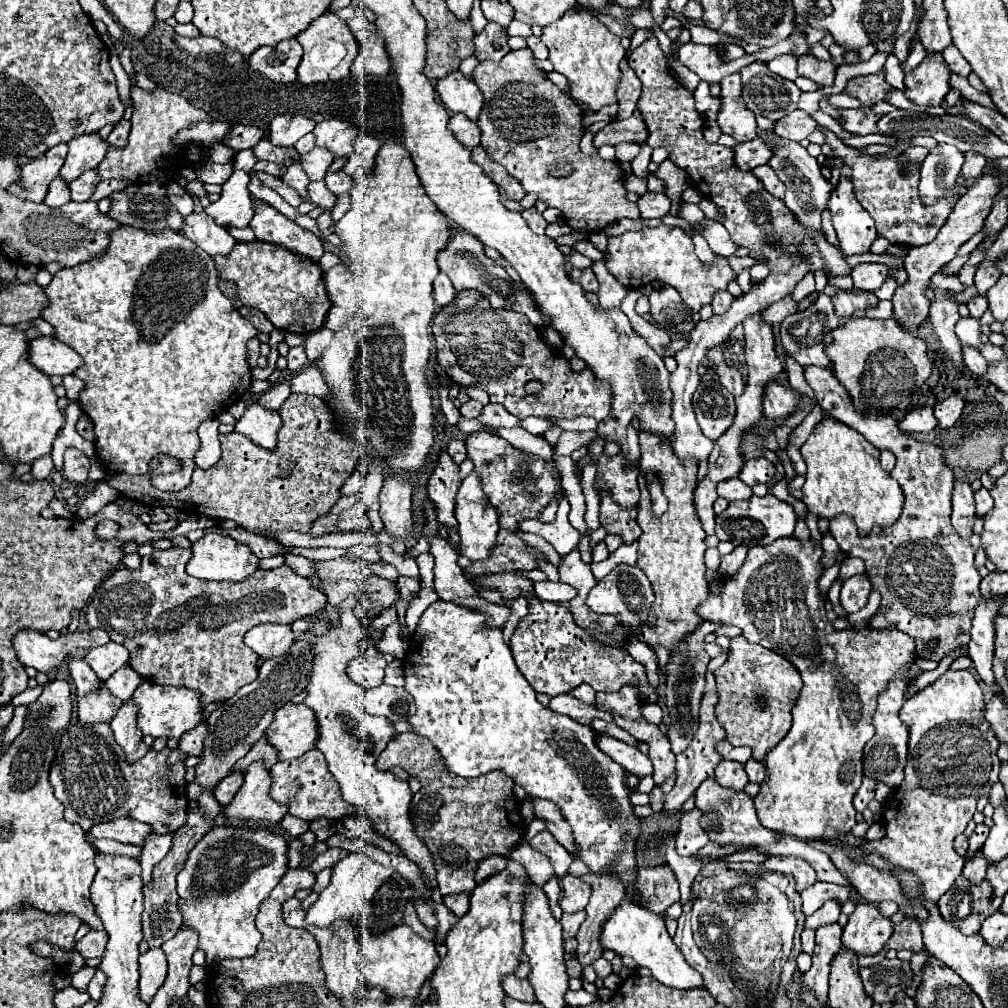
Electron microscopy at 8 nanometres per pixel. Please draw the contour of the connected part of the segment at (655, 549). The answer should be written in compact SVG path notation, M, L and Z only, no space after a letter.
M639 431L639 445L641 445L641 461L639 469L655 471L663 481L665 497L669 499L669 509L661 517L655 517L651 513L651 499L647 491L647 483L643 477L639 477L641 487L641 499L639 499L639 515L637 523L641 527L639 541L639 559L637 567L649 577L655 601L651 607L651 613L647 621L641 625L641 635L649 647L665 647L669 653L675 653L679 649L679 641L689 637L701 623L703 617L699 617L697 607L709 597L709 587L705 581L705 531L701 529L699 517L695 513L693 495L695 495L695 475L697 475L697 463L687 461L681 463L677 455L673 453L671 445L661 445L659 437L647 431Z

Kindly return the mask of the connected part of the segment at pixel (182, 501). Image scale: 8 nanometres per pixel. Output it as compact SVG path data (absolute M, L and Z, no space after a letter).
M291 393L279 413L283 427L279 429L279 439L273 451L253 445L247 437L237 433L221 435L223 455L219 463L207 471L197 467L191 485L177 493L163 493L151 485L153 473L179 469L179 461L171 457L153 459L151 473L147 475L113 475L109 477L109 485L123 497L151 507L171 505L191 515L233 519L249 533L307 533L311 523L325 515L341 497L339 489L361 459L361 449L335 429L333 413L319 397Z

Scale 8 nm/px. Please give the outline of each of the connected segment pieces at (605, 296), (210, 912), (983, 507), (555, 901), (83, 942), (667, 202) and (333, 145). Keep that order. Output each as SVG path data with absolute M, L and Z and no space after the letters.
M603 261L593 263L591 269L599 281L599 291L597 291L599 305L601 307L619 307L621 299L627 295L627 287L617 283L617 279L611 273L607 273L607 267Z
M215 827L211 829L189 853L185 867L177 875L179 911L183 925L199 933L199 949L205 951L205 967L215 967L223 959L251 957L257 953L257 945L263 935L255 927L255 915L261 901L271 893L279 879L287 871L287 841L269 829L247 827Z
M985 487L975 491L975 503L977 503L977 515L979 517L985 517L991 511L993 499L991 499L991 495L989 495L989 491Z
M553 875L553 877L551 877L551 881L547 881L547 883L543 885L543 891L545 891L545 893L547 893L547 897L549 897L551 911L553 911L553 913L555 913L555 917L559 919L559 917L563 915L563 911L561 911L561 907L559 907L559 893L561 893L559 877L557 877L557 875Z
M89 931L83 939L77 941L75 949L87 959L87 957L103 957L107 945L107 933L105 931Z
M647 191L645 195L639 197L637 201L639 209L641 209L641 217L643 219L653 219L653 217L663 217L669 213L671 207L671 199L665 193L651 193Z
M341 119L321 121L313 133L317 135L317 145L329 149L335 157L349 157L355 147L355 137L359 137L359 131Z

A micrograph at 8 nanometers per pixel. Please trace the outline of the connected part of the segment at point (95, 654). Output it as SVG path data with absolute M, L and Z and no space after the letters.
M109 641L109 643L103 645L103 647L91 649L83 659L85 659L85 661L89 663L89 667L101 677L101 681L105 681L105 679L111 677L119 667L123 667L123 665L129 661L129 651L127 651L123 645Z

